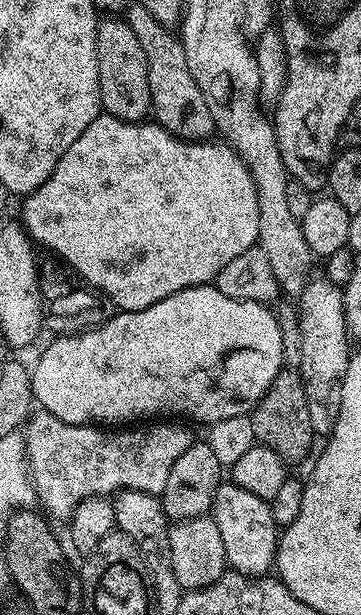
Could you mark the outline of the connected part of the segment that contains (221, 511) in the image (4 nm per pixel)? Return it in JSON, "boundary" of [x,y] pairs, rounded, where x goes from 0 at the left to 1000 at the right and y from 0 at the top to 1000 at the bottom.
{"boundary":[[[618,785],[596,807],[590,839],[623,883],[629,917],[648,930],[684,938],[734,938],[759,927],[778,860],[762,852],[742,816],[701,805],[701,798],[679,798],[679,792]]]}

